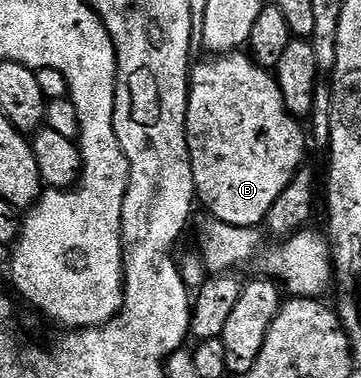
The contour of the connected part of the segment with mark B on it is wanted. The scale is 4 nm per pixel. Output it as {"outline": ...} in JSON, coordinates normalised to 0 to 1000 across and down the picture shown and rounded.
{"outline":[[[665,132],[659,138],[632,138],[626,143],[598,146],[593,153],[573,153],[565,169],[543,167],[537,177],[526,183],[524,190],[524,241],[518,246],[518,384],[524,386],[524,418],[529,421],[529,437],[535,439],[535,481],[540,484],[540,513],[554,542],[562,540],[582,569],[598,571],[612,587],[626,593],[643,593],[659,603],[706,603],[709,598],[726,595],[737,585],[740,569],[745,566],[745,545],[756,545],[756,534],[767,534],[767,521],[776,519],[778,503],[789,503],[789,492],[801,492],[801,481],[817,463],[828,458],[828,447],[842,442],[845,423],[839,423],[839,410],[850,402],[850,370],[856,381],[856,360],[839,339],[831,320],[809,302],[809,296],[789,280],[789,259],[778,259],[778,238],[773,235],[773,220],[765,217],[759,198],[742,183],[726,180],[720,169],[709,169],[704,159],[695,156],[693,146],[681,135]]]}

